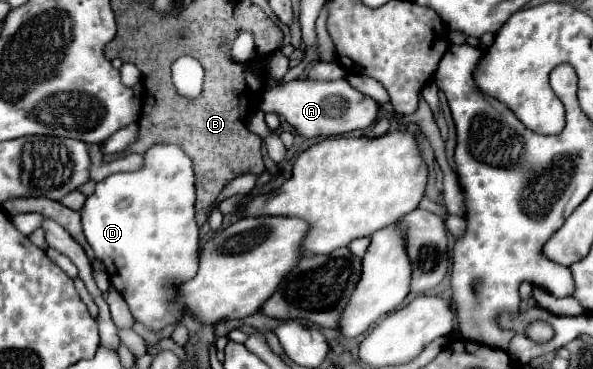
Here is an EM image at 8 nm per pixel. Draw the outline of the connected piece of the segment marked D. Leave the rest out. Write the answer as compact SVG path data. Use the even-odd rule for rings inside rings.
M153 145L143 155L143 167L129 173L113 173L97 183L93 195L81 209L83 231L95 257L107 267L113 287L125 297L133 317L153 331L159 331L181 319L181 307L173 305L175 283L191 279L197 273L199 227L195 223L195 175L193 161L179 145Z

